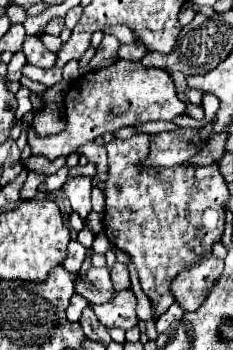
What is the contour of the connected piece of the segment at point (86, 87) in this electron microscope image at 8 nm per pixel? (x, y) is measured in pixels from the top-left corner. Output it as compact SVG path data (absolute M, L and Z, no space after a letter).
M117 59L113 65L95 69L91 75L75 79L65 93L65 129L53 137L39 137L33 127L27 129L27 143L33 155L43 155L49 161L67 157L81 145L95 137L117 131L127 125L141 125L149 121L175 121L179 115L187 115L187 105L177 97L175 85L167 71L157 67L145 67L139 61Z

